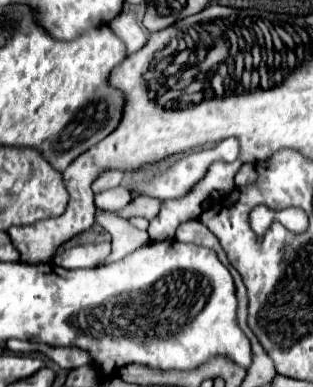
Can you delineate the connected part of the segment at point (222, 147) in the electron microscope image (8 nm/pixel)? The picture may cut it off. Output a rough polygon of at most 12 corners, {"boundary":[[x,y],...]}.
{"boundary":[[239,141],[197,149],[139,181],[155,199],[183,197],[213,161],[237,161]]}

